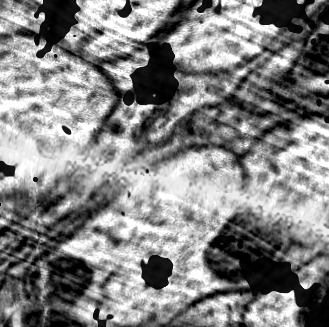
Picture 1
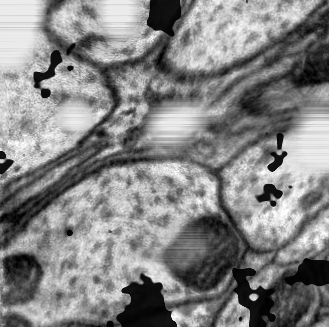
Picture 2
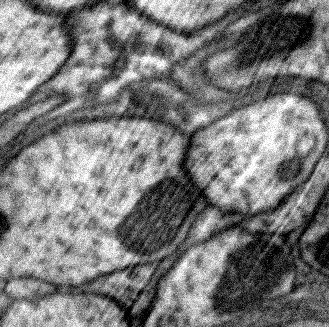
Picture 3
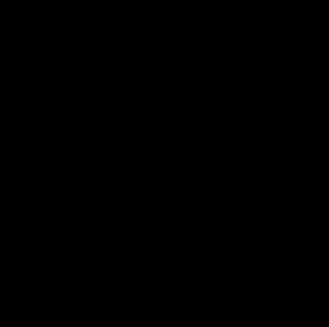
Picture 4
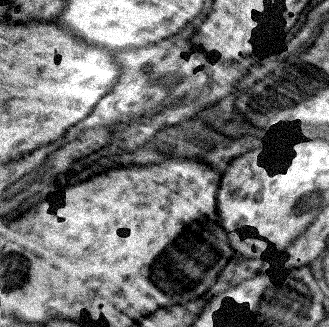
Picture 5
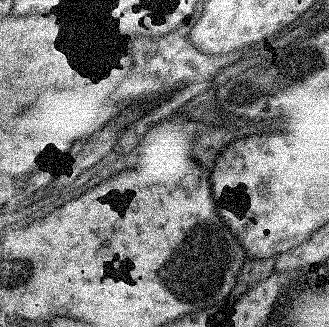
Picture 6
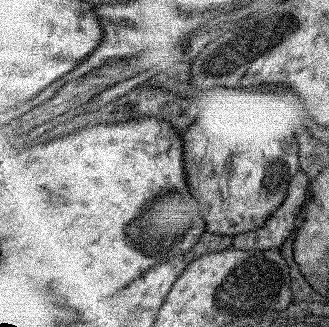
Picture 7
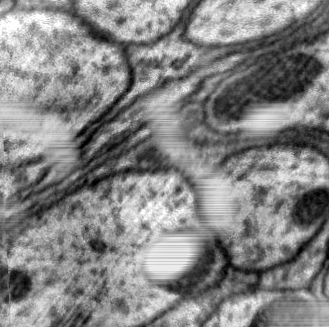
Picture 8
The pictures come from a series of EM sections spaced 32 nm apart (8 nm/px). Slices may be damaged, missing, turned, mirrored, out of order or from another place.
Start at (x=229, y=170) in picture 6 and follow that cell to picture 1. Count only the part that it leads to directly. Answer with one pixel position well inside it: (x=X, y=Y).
(x=306, y=170)

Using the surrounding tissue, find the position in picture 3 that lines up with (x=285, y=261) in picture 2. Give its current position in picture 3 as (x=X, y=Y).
(x=259, y=227)

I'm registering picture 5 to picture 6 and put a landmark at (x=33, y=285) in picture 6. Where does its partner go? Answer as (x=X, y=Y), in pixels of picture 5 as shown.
(x=29, y=288)

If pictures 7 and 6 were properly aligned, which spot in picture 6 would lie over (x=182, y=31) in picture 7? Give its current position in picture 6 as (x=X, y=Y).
(x=206, y=65)

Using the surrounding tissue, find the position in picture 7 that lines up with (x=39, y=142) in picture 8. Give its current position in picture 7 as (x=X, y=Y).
(x=1, y=92)

